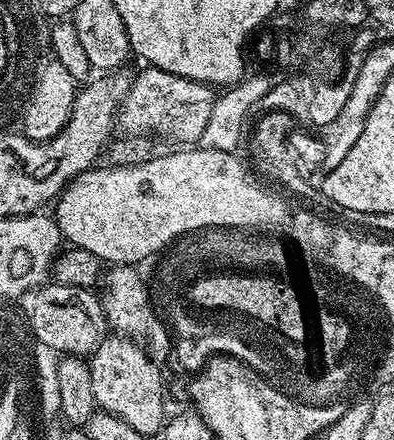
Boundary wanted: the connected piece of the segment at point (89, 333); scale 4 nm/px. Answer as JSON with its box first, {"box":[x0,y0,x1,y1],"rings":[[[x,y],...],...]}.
{"box":[26,284,106,356],"rings":[[[45,284],[31,295],[32,307],[26,311],[26,322],[30,327],[31,335],[37,337],[40,346],[49,346],[52,350],[57,350],[60,356],[88,356],[92,351],[104,341],[106,337],[106,314],[100,307],[100,302],[95,298],[91,289],[82,287],[60,286],[57,284]]]}

